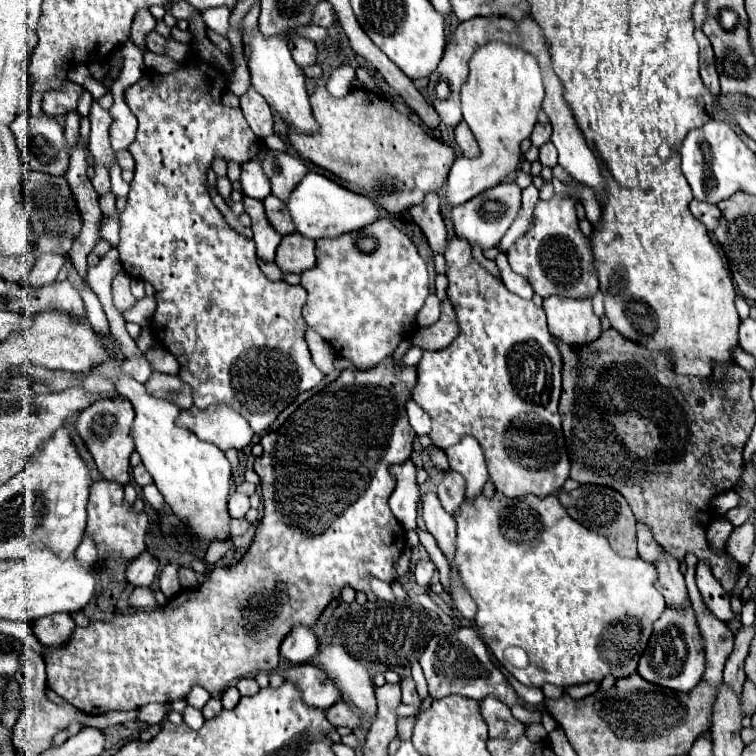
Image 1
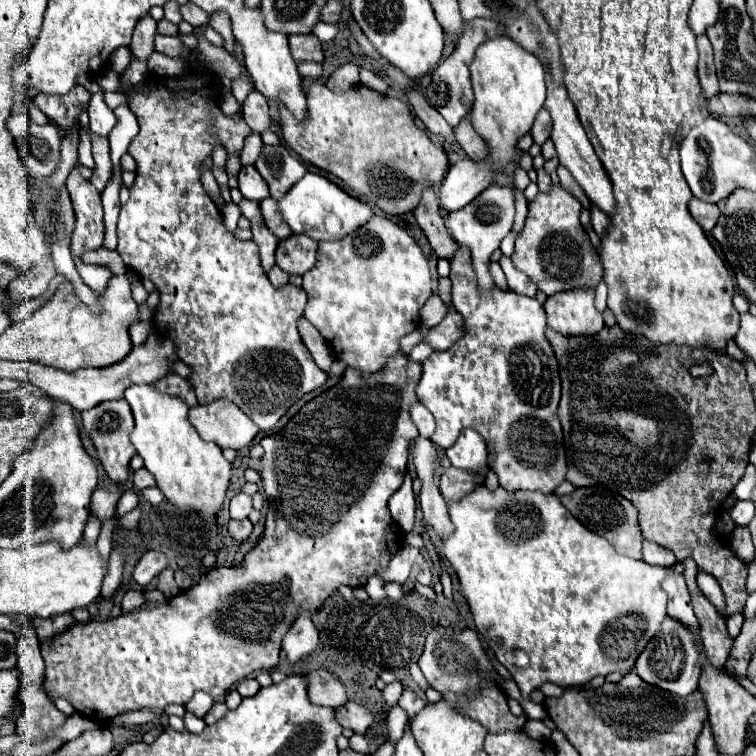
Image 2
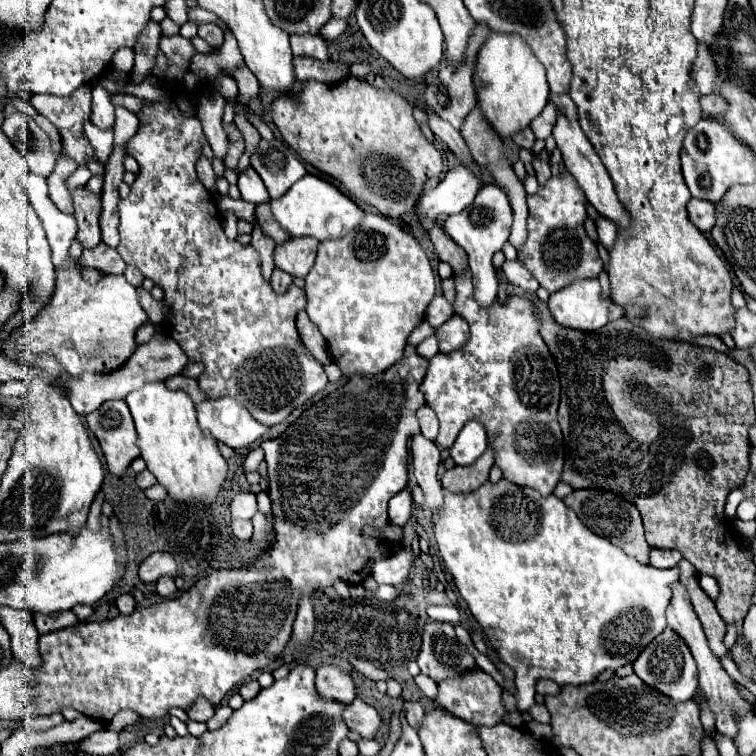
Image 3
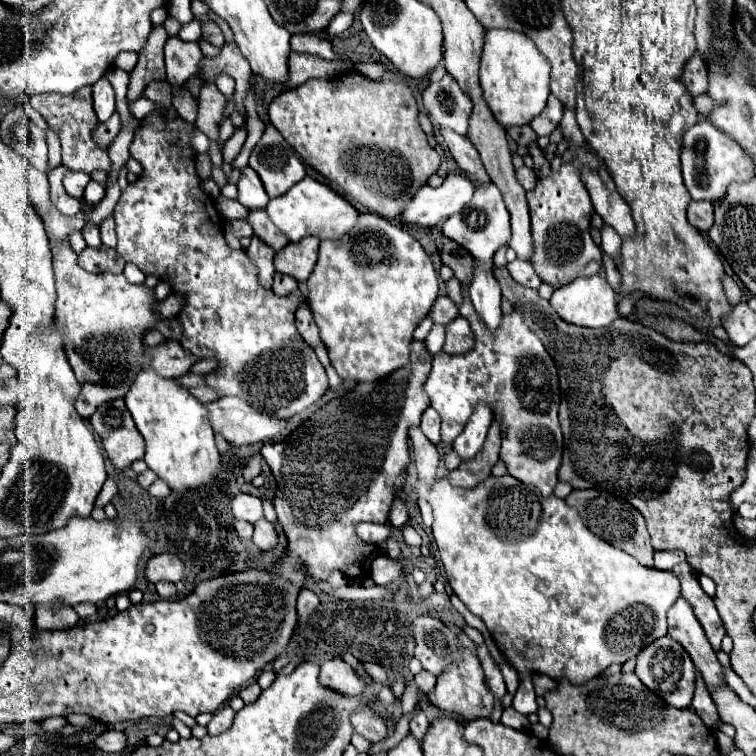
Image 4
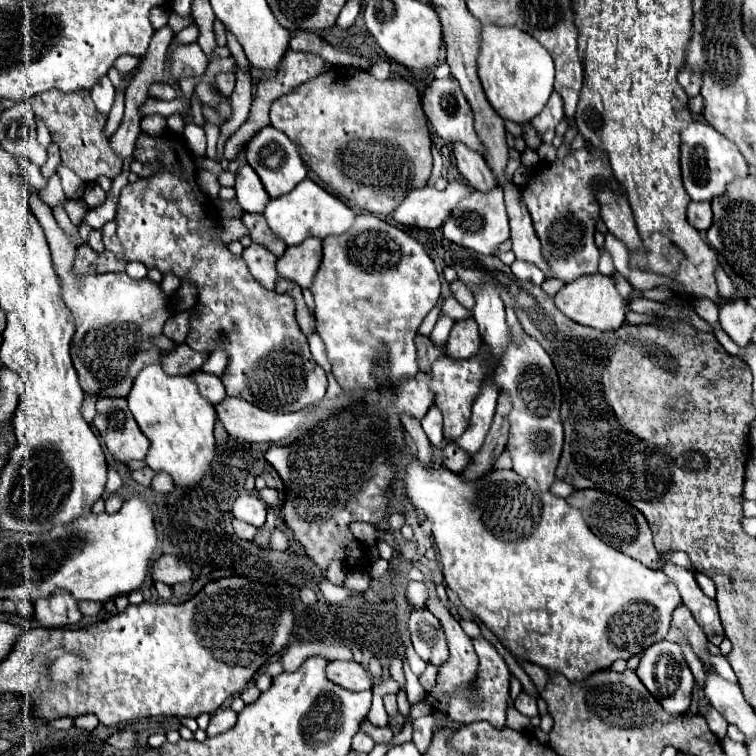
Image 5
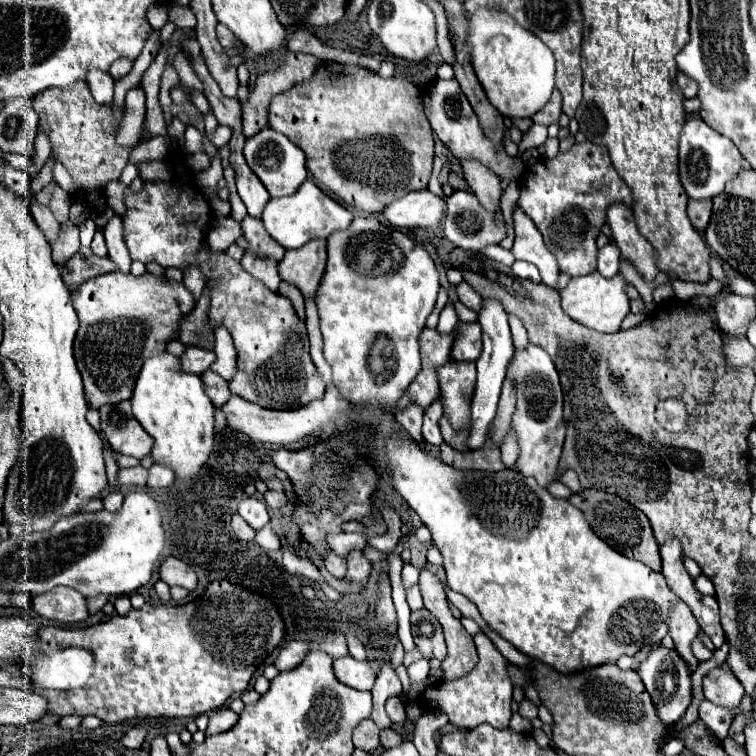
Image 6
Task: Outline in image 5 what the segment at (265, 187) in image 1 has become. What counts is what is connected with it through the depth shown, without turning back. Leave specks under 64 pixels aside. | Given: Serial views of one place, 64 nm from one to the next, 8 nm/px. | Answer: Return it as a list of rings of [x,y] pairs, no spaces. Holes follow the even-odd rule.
[[[242,164],[236,172],[236,198],[238,204],[244,208],[244,212],[264,212],[270,196],[264,192],[264,186],[260,184],[260,178],[248,164]]]

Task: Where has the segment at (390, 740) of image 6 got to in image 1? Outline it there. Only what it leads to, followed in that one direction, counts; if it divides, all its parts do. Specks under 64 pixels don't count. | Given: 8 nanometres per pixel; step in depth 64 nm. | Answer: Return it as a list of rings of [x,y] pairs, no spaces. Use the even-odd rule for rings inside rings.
[[[340,700],[338,704],[334,704],[332,708],[328,708],[326,712],[328,720],[334,724],[334,726],[348,726],[348,728],[358,728],[360,726],[360,716],[352,710],[352,706],[344,700]]]

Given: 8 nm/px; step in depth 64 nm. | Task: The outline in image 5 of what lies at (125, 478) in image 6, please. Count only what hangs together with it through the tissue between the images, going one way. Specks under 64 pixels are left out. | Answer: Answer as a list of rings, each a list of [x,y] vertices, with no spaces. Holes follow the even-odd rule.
[[[144,466],[144,468],[140,468],[140,470],[128,470],[128,476],[130,476],[134,482],[142,484],[142,486],[150,486],[154,472],[152,472],[148,466]]]

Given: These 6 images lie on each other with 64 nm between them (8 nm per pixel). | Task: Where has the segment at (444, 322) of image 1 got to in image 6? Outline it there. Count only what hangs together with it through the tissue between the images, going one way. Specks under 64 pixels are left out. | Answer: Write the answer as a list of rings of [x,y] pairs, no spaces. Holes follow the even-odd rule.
[[[478,322],[458,324],[458,334],[452,346],[452,358],[454,360],[468,360],[476,362],[482,352],[482,328]]]

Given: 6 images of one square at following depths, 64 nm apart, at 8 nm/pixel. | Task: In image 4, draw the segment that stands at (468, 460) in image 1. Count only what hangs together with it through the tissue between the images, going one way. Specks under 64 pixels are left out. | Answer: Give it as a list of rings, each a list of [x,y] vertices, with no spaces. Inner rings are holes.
[[[480,402],[474,408],[474,414],[470,416],[464,432],[452,444],[452,448],[460,454],[462,460],[472,458],[482,448],[486,432],[492,424],[492,418],[494,418],[494,412],[492,412],[492,406],[488,402]]]

